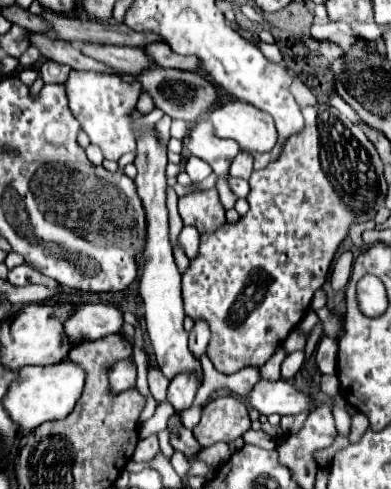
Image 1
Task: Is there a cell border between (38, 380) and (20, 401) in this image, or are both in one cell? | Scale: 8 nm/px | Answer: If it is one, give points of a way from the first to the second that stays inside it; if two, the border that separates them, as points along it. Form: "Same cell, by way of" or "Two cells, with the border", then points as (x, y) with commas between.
Same cell, by way of (31, 394)

